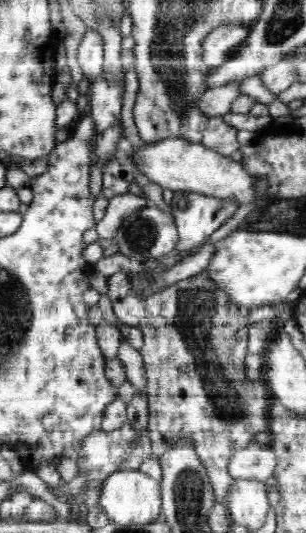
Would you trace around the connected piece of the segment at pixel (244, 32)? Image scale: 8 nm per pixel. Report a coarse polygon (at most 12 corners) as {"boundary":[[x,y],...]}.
{"boundary":[[222,25],[204,41],[203,62],[223,64],[250,34],[249,25]]}

